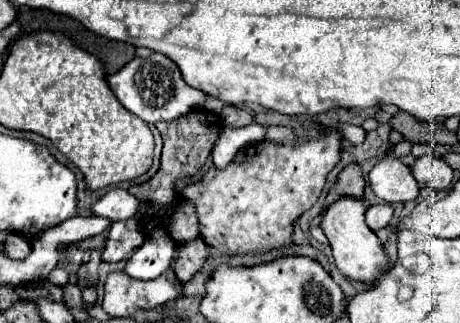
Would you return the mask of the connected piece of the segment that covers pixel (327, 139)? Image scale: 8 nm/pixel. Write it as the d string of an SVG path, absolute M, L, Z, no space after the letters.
M296 128L296 132L306 142L292 146L254 142L242 148L226 170L210 168L200 182L180 194L196 206L200 236L222 254L264 252L292 244L294 220L314 206L328 172L340 160L340 136L334 130L320 134L316 128Z

